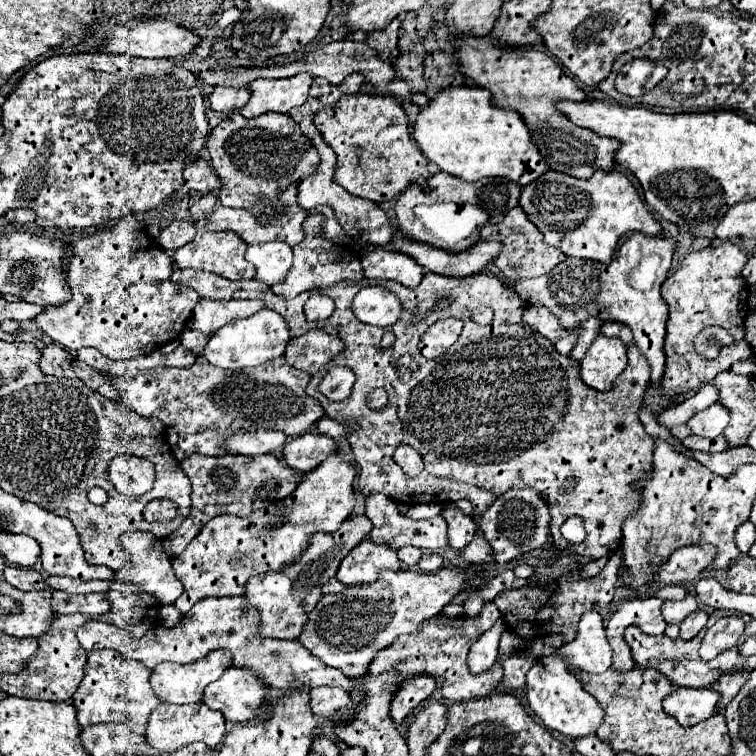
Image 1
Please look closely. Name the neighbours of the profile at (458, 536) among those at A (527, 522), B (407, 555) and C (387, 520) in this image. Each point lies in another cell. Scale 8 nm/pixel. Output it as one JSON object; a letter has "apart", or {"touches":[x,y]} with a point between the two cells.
{"A":{"touches":[463,511]},"B":"apart","C":{"touches":[446,528]}}

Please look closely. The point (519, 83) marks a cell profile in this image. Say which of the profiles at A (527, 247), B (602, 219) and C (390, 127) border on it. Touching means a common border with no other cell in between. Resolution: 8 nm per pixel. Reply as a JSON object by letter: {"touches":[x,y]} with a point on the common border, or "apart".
{"A":"apart","B":{"touches":[581,178]},"C":"apart"}

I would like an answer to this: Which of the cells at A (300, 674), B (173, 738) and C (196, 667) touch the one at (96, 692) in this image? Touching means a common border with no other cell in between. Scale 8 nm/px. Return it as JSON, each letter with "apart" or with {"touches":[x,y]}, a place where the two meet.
{"A":{"touches":[123,656]},"B":{"touches":[149,717]},"C":{"touches":[154,689]}}

